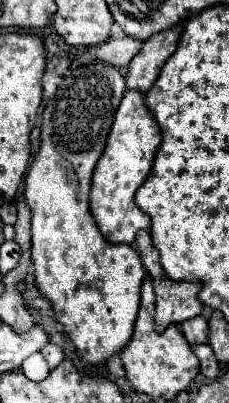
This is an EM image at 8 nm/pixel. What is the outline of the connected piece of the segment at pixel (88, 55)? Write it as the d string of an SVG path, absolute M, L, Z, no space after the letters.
M121 37L121 39L109 39L97 47L91 49L81 49L75 53L75 59L81 65L89 65L95 61L103 61L107 65L113 65L117 69L125 69L131 59L139 53L139 47L143 41L131 39L131 37Z

